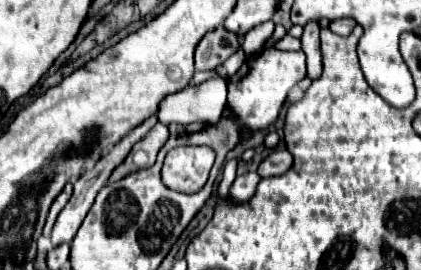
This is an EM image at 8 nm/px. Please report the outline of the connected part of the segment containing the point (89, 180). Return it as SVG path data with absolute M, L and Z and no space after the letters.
M152 115L146 119L146 121L142 121L142 125L138 125L138 129L132 129L126 137L122 137L122 141L118 141L118 145L114 145L114 149L112 149L108 155L104 155L104 157L102 157L102 159L100 159L90 171L86 171L86 173L74 183L74 193L72 193L70 201L66 203L66 207L60 211L60 215L58 215L58 219L56 219L56 225L54 225L54 229L52 229L52 245L54 245L54 247L60 245L60 243L70 243L70 241L74 239L74 235L76 235L80 223L84 221L86 213L90 211L90 207L92 207L92 203L94 203L96 193L106 185L110 173L112 173L112 171L114 171L114 169L126 159L126 155L130 153L130 149L134 147L134 143L140 141L140 139L148 133L148 129L152 129L157 122L157 115Z

